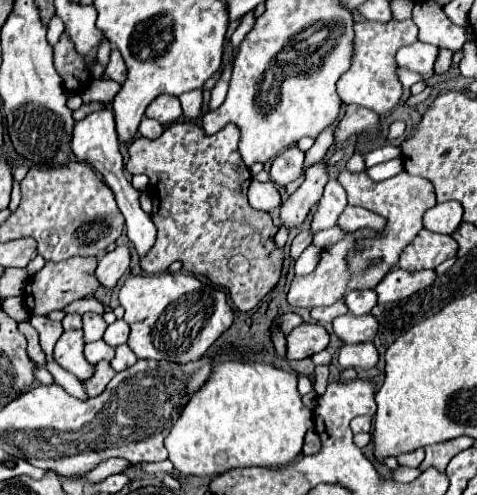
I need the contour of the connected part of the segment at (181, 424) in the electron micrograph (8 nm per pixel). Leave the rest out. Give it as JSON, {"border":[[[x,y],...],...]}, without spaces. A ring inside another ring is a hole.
{"border":[[[223,361],[213,367],[209,381],[185,405],[179,421],[165,439],[165,447],[177,475],[209,477],[237,467],[283,467],[301,453],[309,429],[313,429],[313,413],[301,403],[295,373],[257,361]]]}

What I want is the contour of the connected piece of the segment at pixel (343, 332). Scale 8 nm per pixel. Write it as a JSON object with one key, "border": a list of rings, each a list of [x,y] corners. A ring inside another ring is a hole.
{"border":[[[351,313],[341,315],[333,321],[333,333],[343,341],[343,343],[367,343],[375,337],[377,333],[377,319],[373,315],[361,315],[355,317]]]}

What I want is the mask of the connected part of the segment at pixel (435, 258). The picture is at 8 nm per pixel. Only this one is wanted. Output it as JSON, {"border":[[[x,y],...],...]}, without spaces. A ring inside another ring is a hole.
{"border":[[[421,229],[419,235],[403,249],[399,257],[399,267],[405,271],[435,269],[439,263],[455,255],[457,255],[457,243],[451,235]]]}

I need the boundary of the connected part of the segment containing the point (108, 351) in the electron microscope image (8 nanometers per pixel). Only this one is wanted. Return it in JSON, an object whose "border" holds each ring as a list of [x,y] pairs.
{"border":[[[95,341],[95,343],[85,343],[85,359],[95,365],[99,361],[111,361],[111,357],[115,355],[115,349],[105,345],[103,341]]]}

